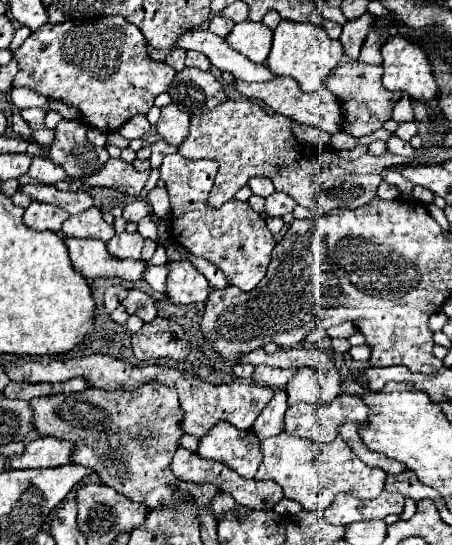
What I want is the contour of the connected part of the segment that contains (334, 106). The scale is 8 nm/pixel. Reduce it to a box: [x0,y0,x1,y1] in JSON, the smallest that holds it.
[236,76,346,134]

